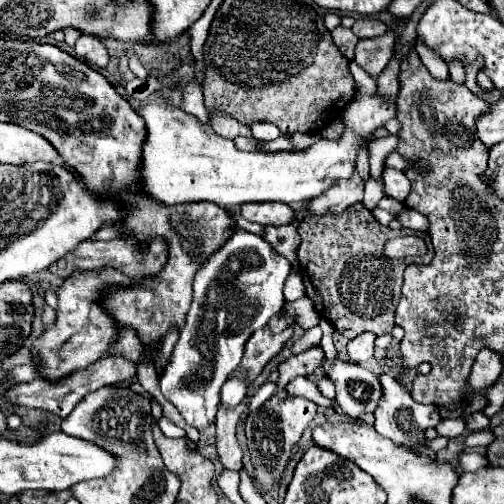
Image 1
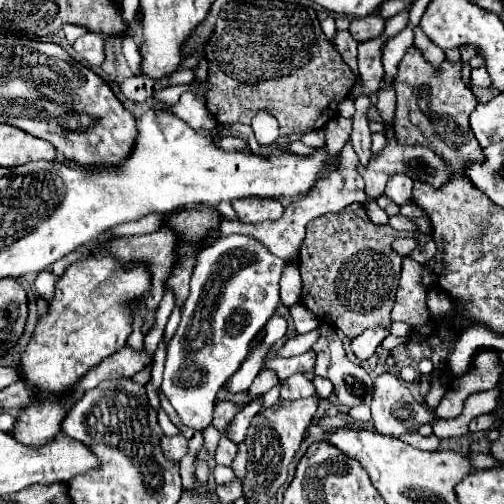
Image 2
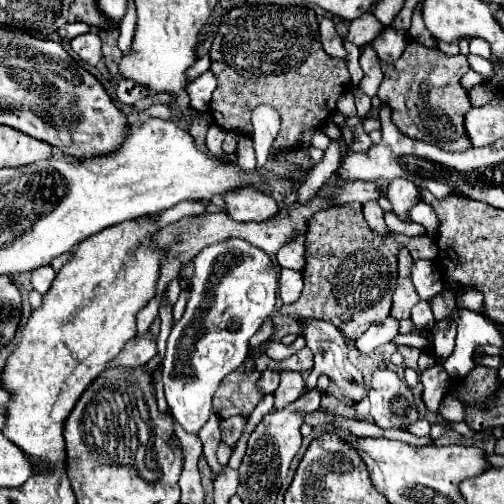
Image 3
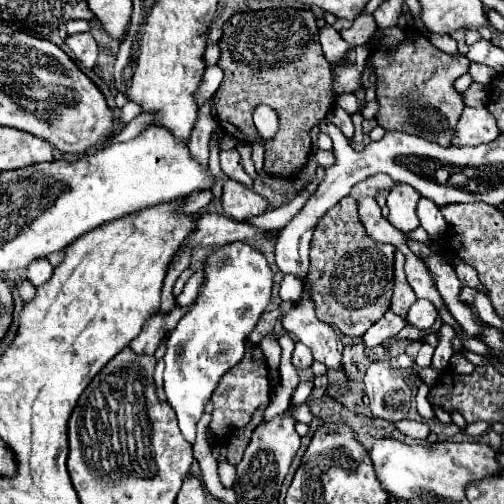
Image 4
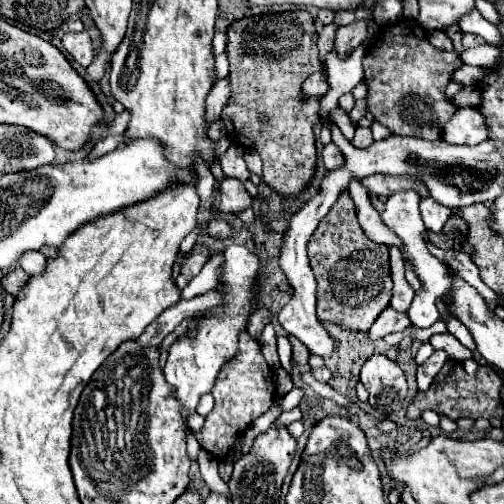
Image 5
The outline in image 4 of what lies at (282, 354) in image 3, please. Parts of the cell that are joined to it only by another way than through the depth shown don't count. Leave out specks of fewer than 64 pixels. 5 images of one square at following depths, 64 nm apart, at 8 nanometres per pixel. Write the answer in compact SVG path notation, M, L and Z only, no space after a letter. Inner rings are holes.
M270 334L270 336L266 336L266 338L260 342L260 348L262 348L262 352L264 352L266 360L268 360L268 366L276 370L278 364L280 364L280 356L282 356L282 348L280 348L278 340Z

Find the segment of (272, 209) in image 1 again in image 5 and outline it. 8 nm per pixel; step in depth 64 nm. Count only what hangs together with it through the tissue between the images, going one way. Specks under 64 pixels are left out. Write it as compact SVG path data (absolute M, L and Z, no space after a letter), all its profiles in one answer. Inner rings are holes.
M226 178L220 184L216 200L214 200L212 206L216 210L220 210L220 212L238 214L238 212L244 212L246 208L250 208L252 204L254 204L254 198L246 192L246 188L242 186L242 182L236 180L236 178Z

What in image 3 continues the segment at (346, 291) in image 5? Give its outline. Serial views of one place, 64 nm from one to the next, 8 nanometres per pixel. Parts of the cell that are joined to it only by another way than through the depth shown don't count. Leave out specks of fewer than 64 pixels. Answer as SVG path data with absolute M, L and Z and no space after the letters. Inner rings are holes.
M346 204L344 208L330 208L328 212L320 212L320 216L312 216L308 222L308 234L306 234L306 264L302 268L304 276L304 290L292 306L283 305L280 313L285 315L304 316L304 318L316 318L334 324L346 338L360 338L372 324L378 324L380 320L390 316L392 308L392 294L398 280L398 250L400 244L432 244L434 240L428 234L422 234L422 238L410 238L404 234L378 234L370 230L370 226L364 220L362 206L360 204ZM269 316L263 322L258 332L256 332L256 334L254 334L254 336L252 336L252 338L250 339L250 346L252 348L256 348L256 346L259 346L260 344L262 344L262 342L268 340L268 338L270 338L273 333L273 326L273 316Z

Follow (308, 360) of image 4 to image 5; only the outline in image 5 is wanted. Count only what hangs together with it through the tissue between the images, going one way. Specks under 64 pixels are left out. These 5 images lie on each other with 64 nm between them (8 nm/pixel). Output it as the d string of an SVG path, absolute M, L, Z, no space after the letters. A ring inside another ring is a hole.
M292 338L292 340L294 340L294 342L292 342L292 346L294 346L294 352L292 352L294 364L306 366L306 364L308 364L308 358L310 358L310 352L306 350L304 344L300 344L300 340L296 340L296 338Z

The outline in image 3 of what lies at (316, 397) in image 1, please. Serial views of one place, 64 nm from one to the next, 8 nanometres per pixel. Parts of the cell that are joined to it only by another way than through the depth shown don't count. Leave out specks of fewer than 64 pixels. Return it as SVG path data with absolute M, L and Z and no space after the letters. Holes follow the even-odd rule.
M284 372L284 374L280 374L280 386L274 392L274 396L276 396L276 404L274 406L276 408L284 408L290 402L294 402L300 396L304 396L304 394L306 394L306 384L304 384L302 374Z

